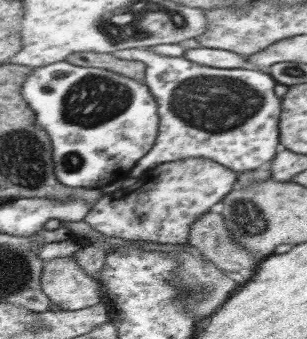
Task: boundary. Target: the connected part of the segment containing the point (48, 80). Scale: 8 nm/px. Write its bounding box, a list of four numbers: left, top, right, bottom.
[23,60,161,189]

